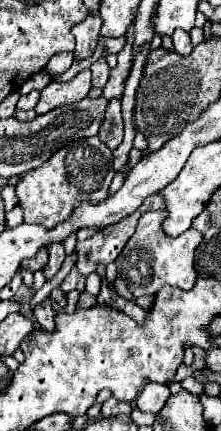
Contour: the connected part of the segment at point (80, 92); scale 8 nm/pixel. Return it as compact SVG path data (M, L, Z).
M82 70L70 82L50 82L40 92L40 100L38 100L36 108L34 108L36 114L46 114L56 106L74 104L74 102L86 98L90 88L92 88L90 80L92 80L90 70Z

